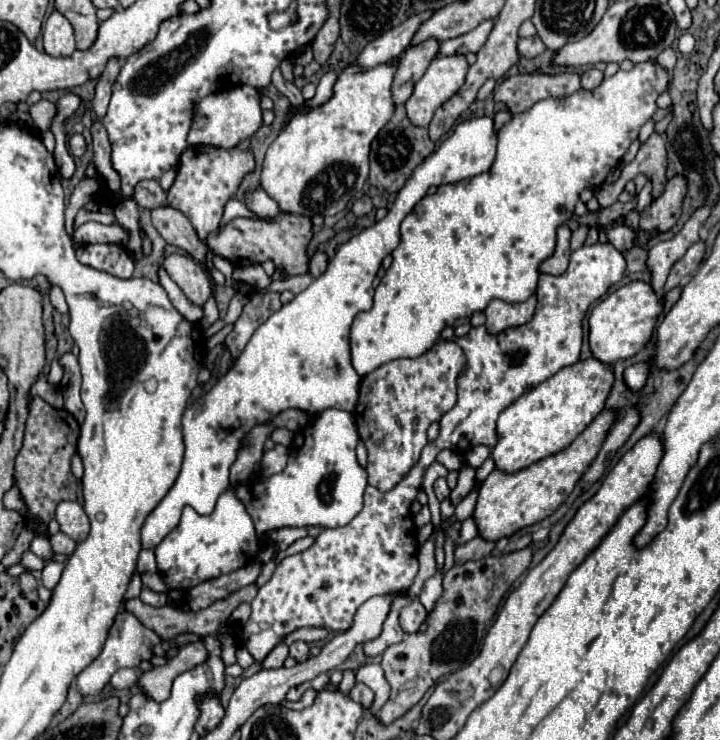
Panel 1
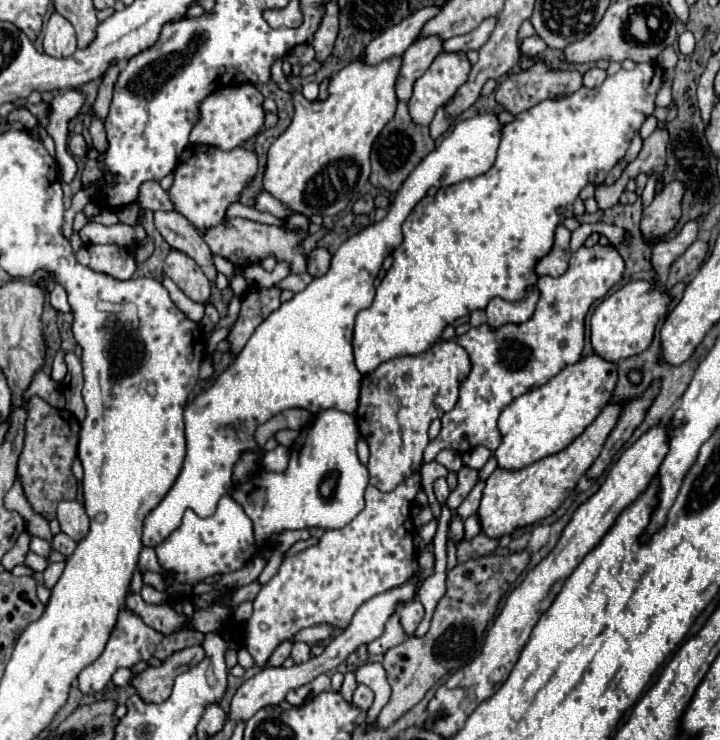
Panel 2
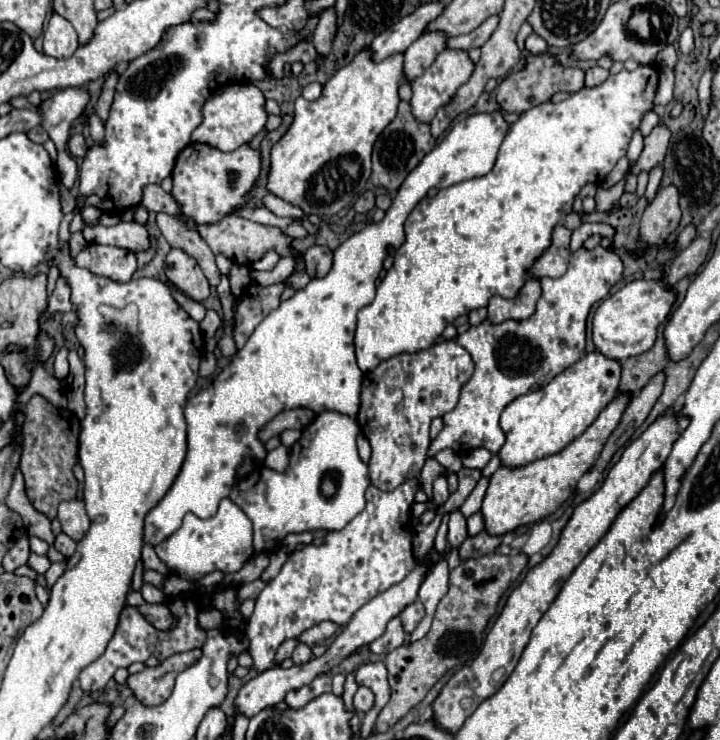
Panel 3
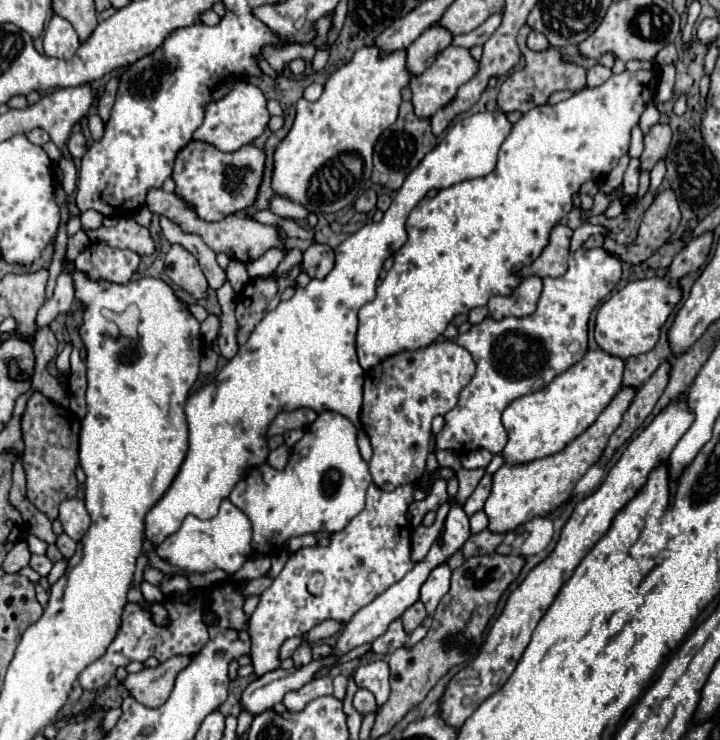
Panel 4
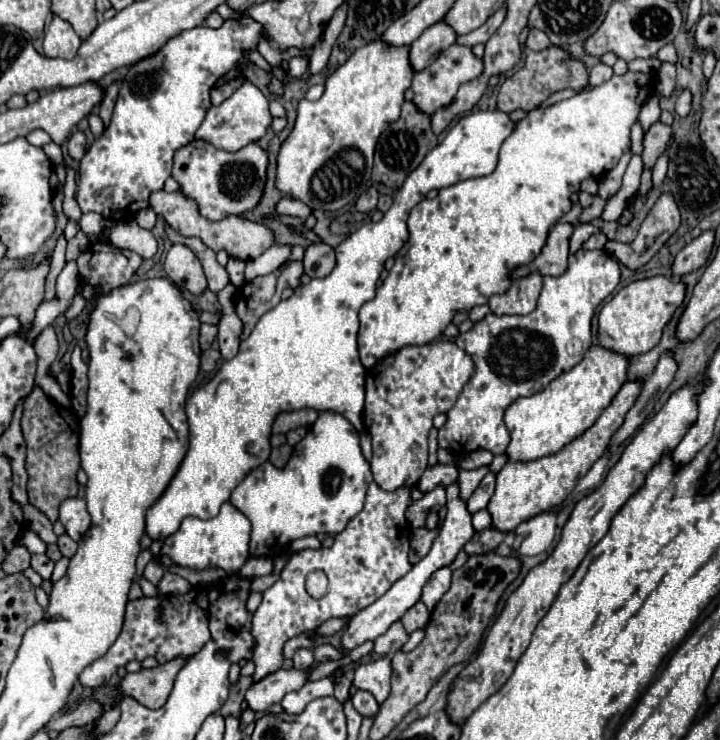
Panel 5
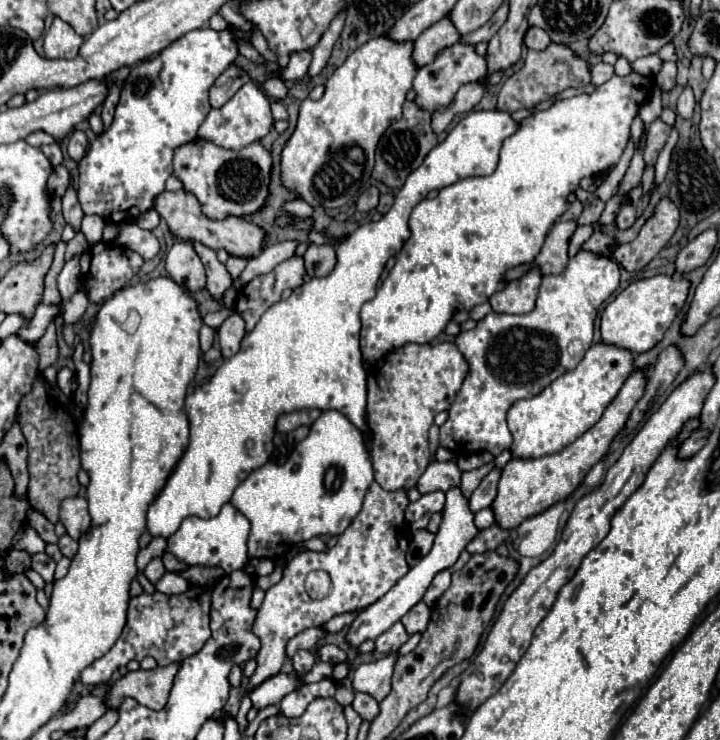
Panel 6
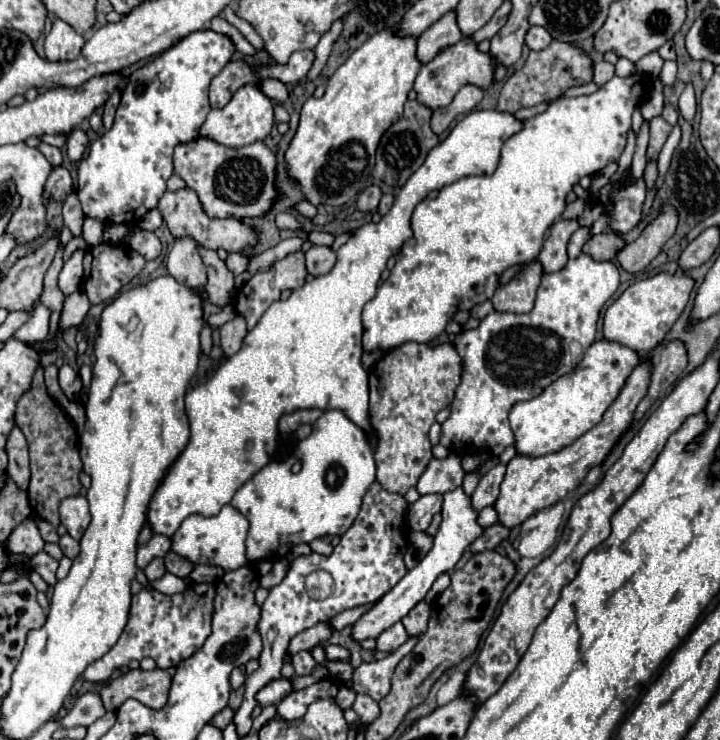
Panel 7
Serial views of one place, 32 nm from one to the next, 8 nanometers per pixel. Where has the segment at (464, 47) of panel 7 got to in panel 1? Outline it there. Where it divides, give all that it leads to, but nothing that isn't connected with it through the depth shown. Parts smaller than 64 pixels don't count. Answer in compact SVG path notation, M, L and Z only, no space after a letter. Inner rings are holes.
M464 54L434 58L426 74L414 84L414 94L406 102L410 122L428 126L436 108L448 102L464 84L468 68Z

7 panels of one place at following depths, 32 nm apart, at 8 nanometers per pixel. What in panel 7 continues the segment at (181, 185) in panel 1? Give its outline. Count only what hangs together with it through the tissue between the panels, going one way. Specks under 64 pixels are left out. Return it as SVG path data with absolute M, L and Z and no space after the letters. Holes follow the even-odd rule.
M200 136L176 146L174 172L198 194L204 212L210 218L260 218L270 214L272 206L278 202L276 154L264 142L228 148Z

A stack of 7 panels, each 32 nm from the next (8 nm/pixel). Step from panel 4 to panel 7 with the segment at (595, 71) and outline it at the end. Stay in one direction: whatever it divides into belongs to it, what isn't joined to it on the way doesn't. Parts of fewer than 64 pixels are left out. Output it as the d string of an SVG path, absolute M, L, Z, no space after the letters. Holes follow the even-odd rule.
M598 62L598 64L594 66L594 82L596 82L598 86L606 84L606 82L612 80L612 78L614 78L614 64L610 64L610 62Z

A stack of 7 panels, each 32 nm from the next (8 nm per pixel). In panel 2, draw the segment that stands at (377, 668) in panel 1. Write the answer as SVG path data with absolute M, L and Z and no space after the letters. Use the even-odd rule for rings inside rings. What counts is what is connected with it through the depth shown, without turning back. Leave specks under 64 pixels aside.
M370 662L370 664L360 666L356 670L356 680L358 680L358 684L366 684L376 694L374 704L366 712L366 720L376 720L376 716L380 714L380 710L390 700L390 684L386 680L384 666L380 662Z

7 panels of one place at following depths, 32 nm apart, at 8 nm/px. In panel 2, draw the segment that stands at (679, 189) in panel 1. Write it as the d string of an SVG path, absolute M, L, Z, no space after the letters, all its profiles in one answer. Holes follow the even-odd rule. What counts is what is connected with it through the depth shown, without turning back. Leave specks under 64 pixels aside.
M670 182L656 194L654 202L644 208L640 230L648 242L656 242L676 228L680 220L682 194L684 186L680 182Z

